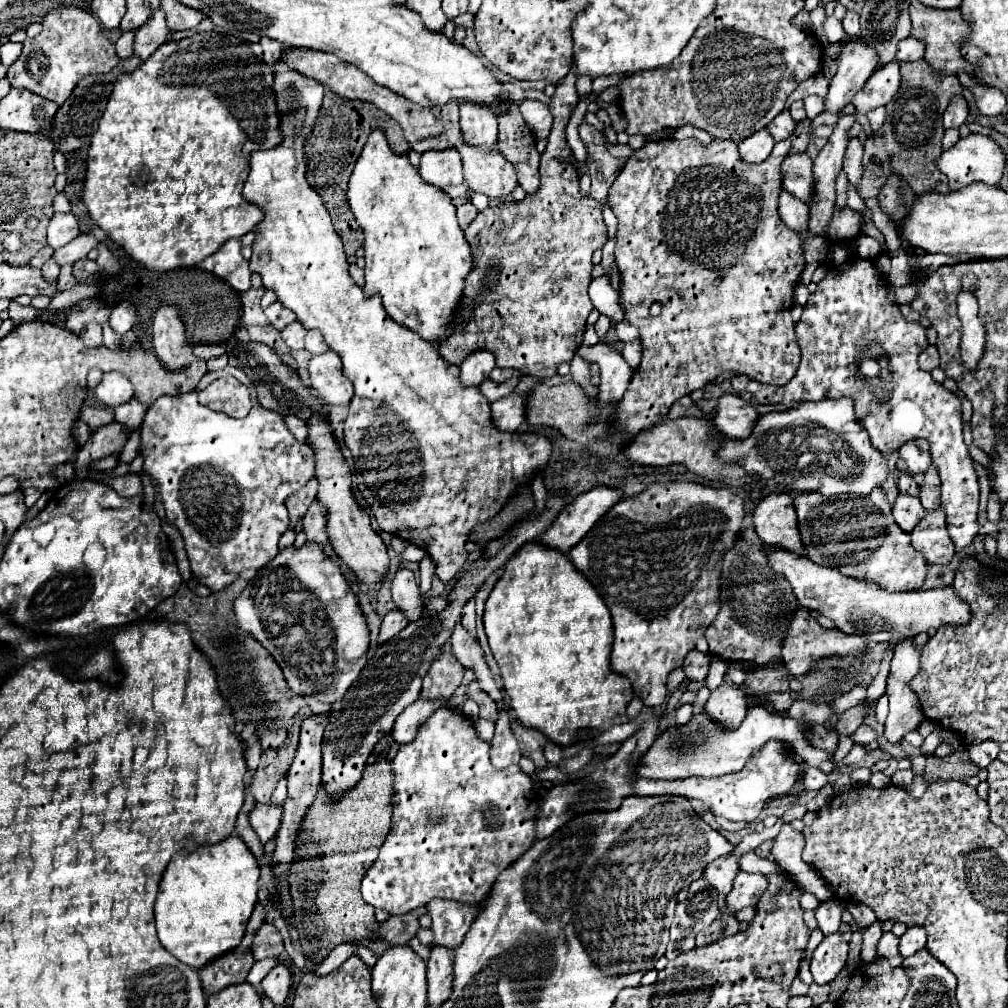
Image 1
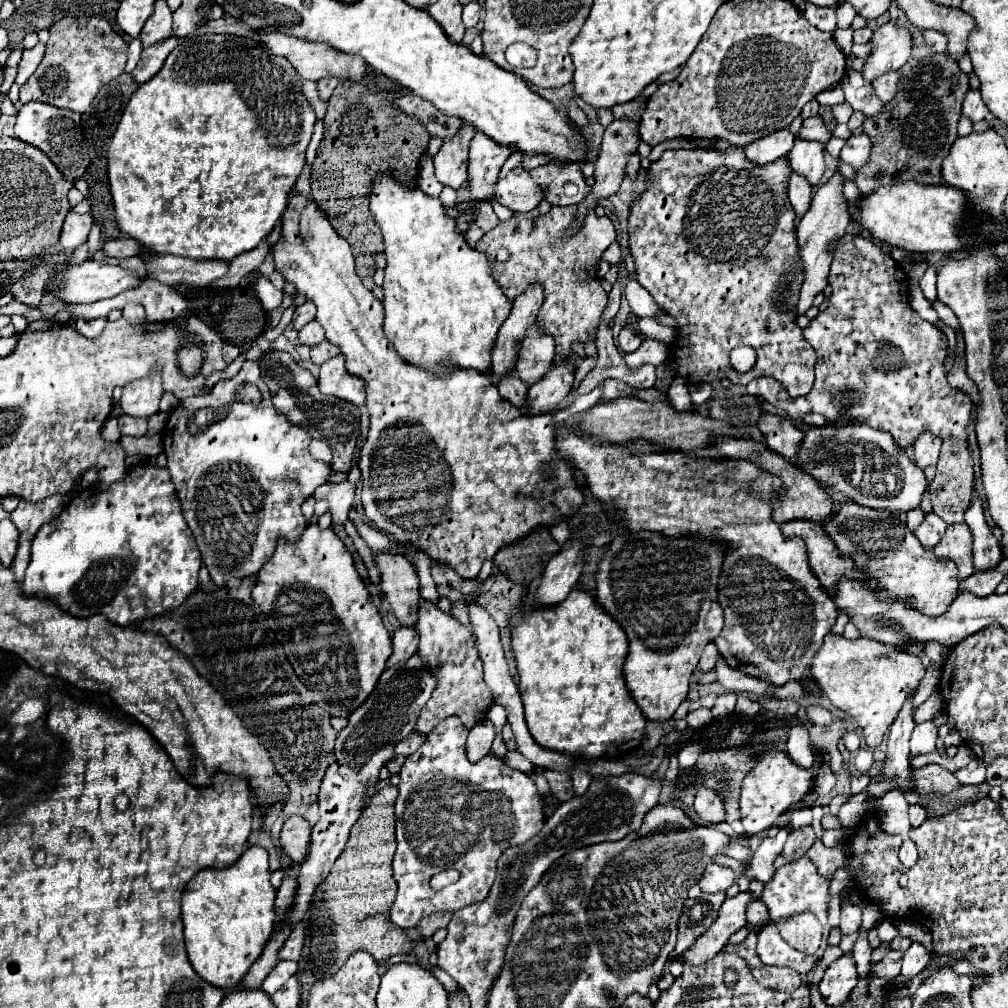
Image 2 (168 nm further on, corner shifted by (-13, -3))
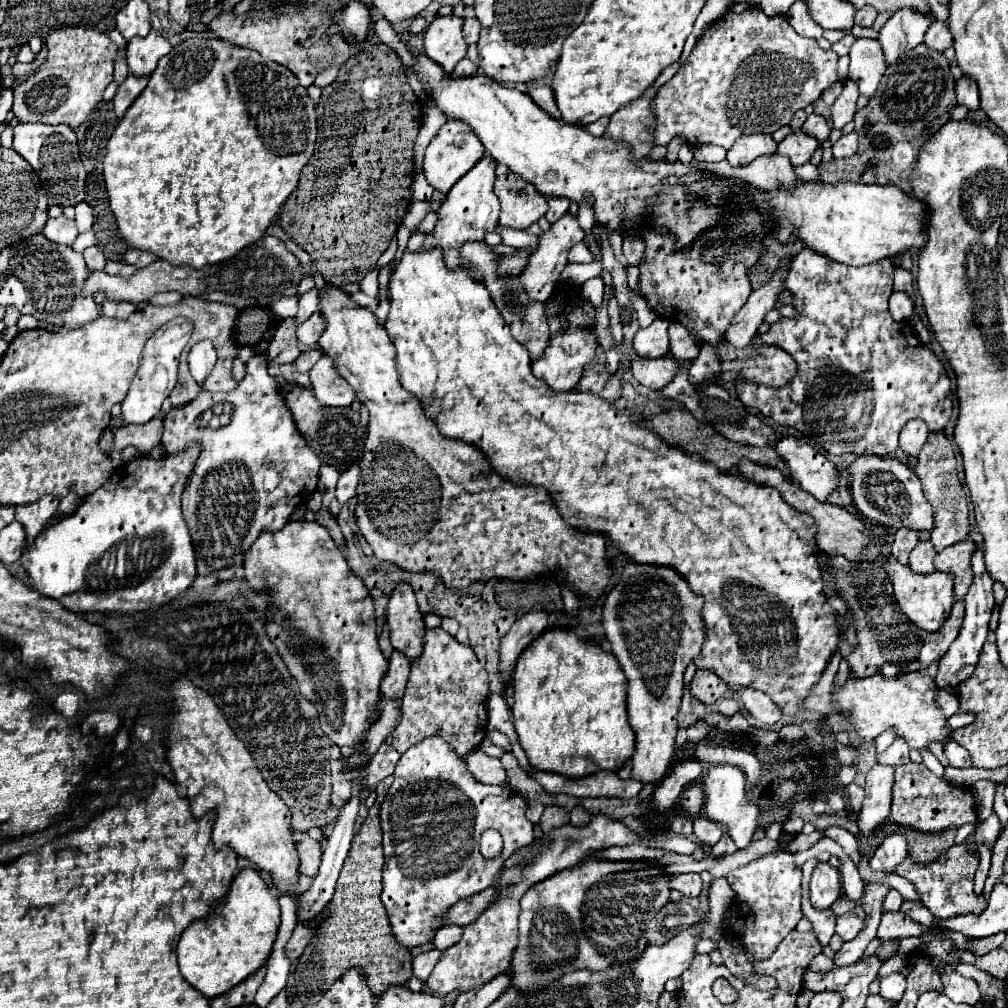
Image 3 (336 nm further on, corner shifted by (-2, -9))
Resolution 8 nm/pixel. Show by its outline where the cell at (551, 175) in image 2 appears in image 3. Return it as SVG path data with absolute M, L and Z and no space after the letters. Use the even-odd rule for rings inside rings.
M547 198L547 200L549 200L549 212L545 214L545 218L549 220L549 224L553 224L553 222L557 222L561 216L567 214L571 202L569 202L567 198Z

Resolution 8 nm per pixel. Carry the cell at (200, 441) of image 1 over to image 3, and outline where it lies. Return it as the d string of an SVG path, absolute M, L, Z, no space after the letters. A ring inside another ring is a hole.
M255 356L253 360L247 362L247 376L245 380L239 382L237 390L227 394L201 392L197 400L193 400L191 404L183 408L173 408L165 416L163 444L167 454L175 454L183 450L189 442L203 444L201 456L195 464L195 470L189 476L189 482L183 494L183 516L191 530L199 576L217 576L219 580L233 578L235 572L243 566L243 554L257 540L259 532L281 530L285 522L289 520L291 512L301 502L305 502L317 488L321 462L317 454L307 446L307 440L299 434L293 414L281 396L283 384L267 372L267 366L269 366L267 356ZM227 400L233 406L231 420L227 426L209 428L199 424L199 418L205 410L211 410L217 404L225 404Z

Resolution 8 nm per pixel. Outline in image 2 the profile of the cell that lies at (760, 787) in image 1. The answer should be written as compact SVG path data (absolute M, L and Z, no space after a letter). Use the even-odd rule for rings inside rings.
M770 750L762 754L756 766L746 774L742 780L742 794L740 794L740 814L746 834L758 834L770 828L778 814L786 812L790 804L800 802L813 787L813 769L798 768L786 752Z

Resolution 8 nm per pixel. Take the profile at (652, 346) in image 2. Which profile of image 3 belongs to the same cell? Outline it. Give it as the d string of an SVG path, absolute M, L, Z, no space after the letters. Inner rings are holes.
M657 318L651 326L639 330L635 334L635 350L645 358L663 358L669 354L669 320Z

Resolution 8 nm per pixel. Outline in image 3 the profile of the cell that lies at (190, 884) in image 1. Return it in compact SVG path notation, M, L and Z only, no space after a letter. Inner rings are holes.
M251 868L239 872L225 902L215 906L207 920L193 922L193 926L183 932L177 946L183 978L209 1000L229 992L265 966L267 958L271 956L279 924L279 902L259 872Z

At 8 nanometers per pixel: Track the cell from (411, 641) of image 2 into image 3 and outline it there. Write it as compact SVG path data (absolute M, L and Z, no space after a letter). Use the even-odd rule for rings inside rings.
M393 652L391 660L389 660L389 672L381 682L381 694L385 698L393 698L401 704L403 692L405 692L405 684L409 680L409 660L405 658L405 654L401 652Z

